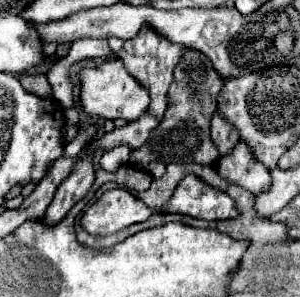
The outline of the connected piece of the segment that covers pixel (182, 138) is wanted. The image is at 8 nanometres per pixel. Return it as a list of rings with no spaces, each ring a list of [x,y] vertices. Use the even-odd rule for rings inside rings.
[[[187,48],[181,60],[175,66],[175,78],[167,94],[167,110],[161,124],[151,132],[147,144],[139,146],[131,154],[131,164],[139,170],[145,170],[149,162],[199,162],[213,164],[217,160],[217,148],[209,138],[209,120],[211,120],[211,104],[215,104],[219,90],[223,88],[223,78],[211,66],[211,60],[199,50]]]

